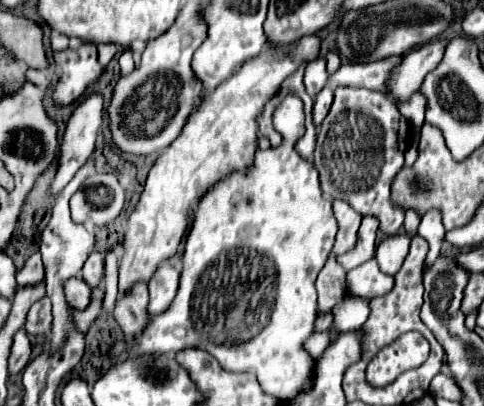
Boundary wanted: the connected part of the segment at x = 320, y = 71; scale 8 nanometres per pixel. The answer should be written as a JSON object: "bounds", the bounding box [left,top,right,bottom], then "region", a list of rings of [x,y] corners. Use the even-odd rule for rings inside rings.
{"bounds":[305,57,327,97],"region":[[[319,57],[315,63],[309,63],[305,69],[305,87],[311,97],[315,97],[327,83],[327,71],[325,71],[325,59]]]}

